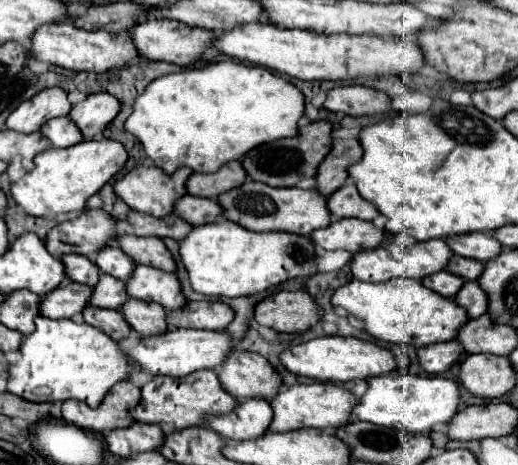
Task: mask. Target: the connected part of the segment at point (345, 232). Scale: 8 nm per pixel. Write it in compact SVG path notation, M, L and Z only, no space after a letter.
M345 218L335 220L327 228L315 230L311 234L315 246L325 250L349 250L361 252L377 248L383 240L383 230L379 230L373 222L359 220L359 218Z

